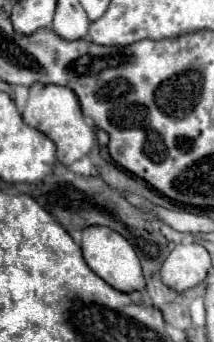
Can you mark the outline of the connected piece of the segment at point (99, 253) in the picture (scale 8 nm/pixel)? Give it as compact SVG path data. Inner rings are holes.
M87 227L83 231L83 245L81 245L81 249L83 249L83 257L85 257L87 265L105 283L109 283L117 291L131 293L131 291L143 291L145 289L145 279L143 279L139 257L133 251L133 247L129 245L129 241L125 237L121 237L117 231L113 231L109 227Z

